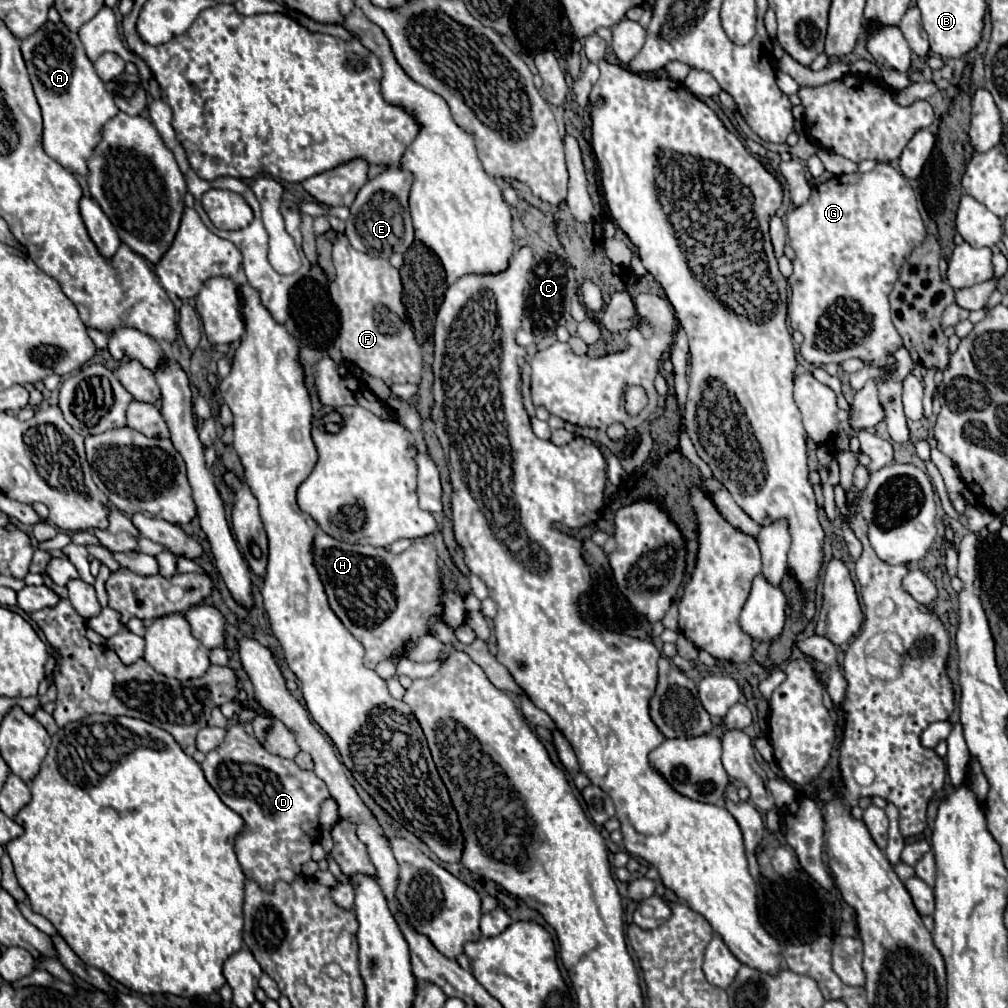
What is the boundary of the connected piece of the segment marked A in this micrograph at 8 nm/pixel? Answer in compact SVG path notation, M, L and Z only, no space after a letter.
M48 22L40 32L24 40L22 56L42 108L46 154L70 172L88 178L86 160L94 154L98 140L102 140L102 128L106 122L120 112L118 106L94 72L92 62L86 58L78 34L66 30L62 22Z

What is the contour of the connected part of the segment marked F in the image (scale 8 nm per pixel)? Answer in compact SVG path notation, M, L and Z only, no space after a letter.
M336 234L332 262L336 268L336 280L330 284L330 296L340 310L342 326L338 340L342 356L356 362L370 376L384 380L388 386L406 382L418 384L422 372L422 354L404 314L398 270L388 260L372 258L350 248L346 234Z

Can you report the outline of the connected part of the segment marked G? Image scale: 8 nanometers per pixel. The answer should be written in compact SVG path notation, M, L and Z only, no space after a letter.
M878 162L876 168L866 174L854 172L834 176L828 182L814 186L806 204L788 212L786 228L790 246L796 252L794 272L788 278L788 286L792 288L788 320L792 330L802 332L804 336L800 346L802 358L814 366L824 366L828 362L840 364L846 358L860 358L870 360L876 366L892 368L894 358L888 356L888 352L896 350L902 344L902 338L890 320L888 294L906 256L922 244L926 234L918 214L914 190L902 172L890 164Z

